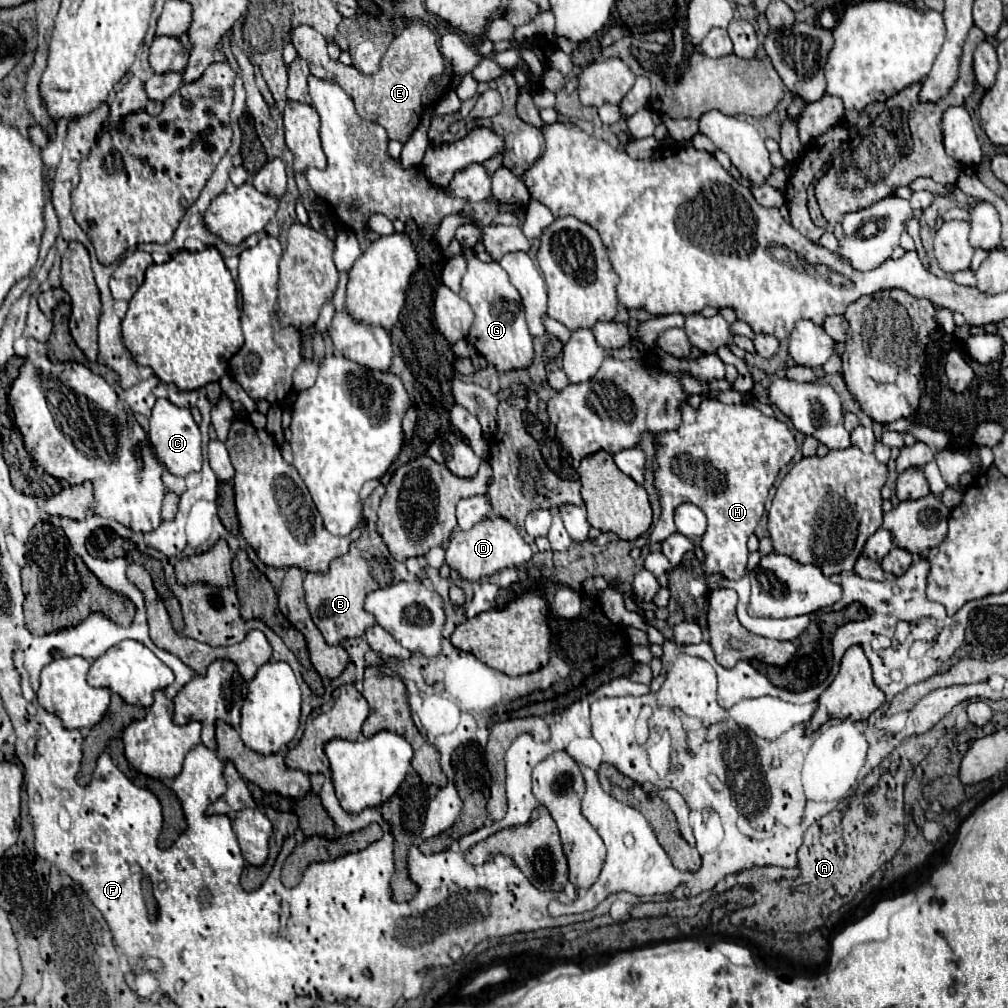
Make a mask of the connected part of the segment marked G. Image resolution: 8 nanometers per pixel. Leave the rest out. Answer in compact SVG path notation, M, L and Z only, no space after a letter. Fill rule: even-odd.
M467 253L467 273L461 283L461 293L465 301L475 311L473 329L467 337L469 343L497 369L497 371L509 371L517 367L527 367L533 361L533 337L527 329L523 305L519 291L511 285L507 271L491 261L483 263L471 253Z

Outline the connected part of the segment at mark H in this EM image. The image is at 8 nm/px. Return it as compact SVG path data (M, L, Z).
M703 399L697 409L691 407L689 403L683 403L679 407L679 413L681 413L679 429L653 435L655 441L653 477L655 477L655 489L659 491L661 515L655 527L651 529L651 541L662 542L676 532L675 509L682 503L695 503L707 515L707 531L701 537L701 549L705 551L703 571L707 575L721 573L729 579L739 579L745 575L747 569L747 555L749 555L747 537L755 531L765 511L765 499L779 469L793 459L797 451L797 441L785 423L763 415L757 407L747 403L727 405L717 399Z

